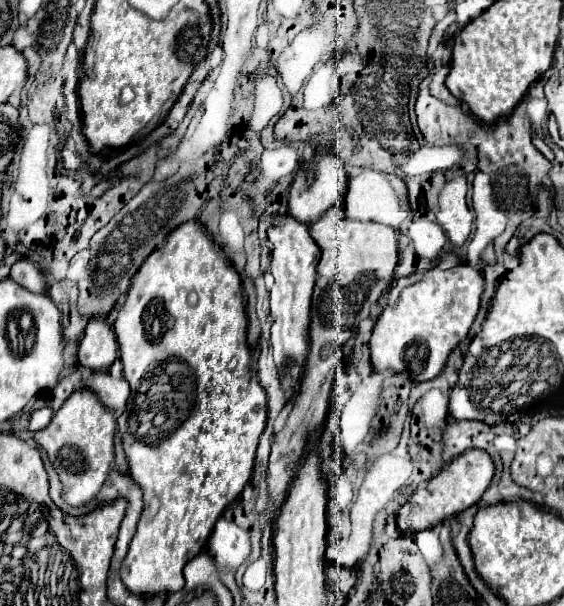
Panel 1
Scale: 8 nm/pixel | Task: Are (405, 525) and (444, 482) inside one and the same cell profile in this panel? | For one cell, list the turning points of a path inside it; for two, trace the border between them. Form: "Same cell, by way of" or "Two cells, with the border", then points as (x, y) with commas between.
Same cell, by way of (424, 511)

